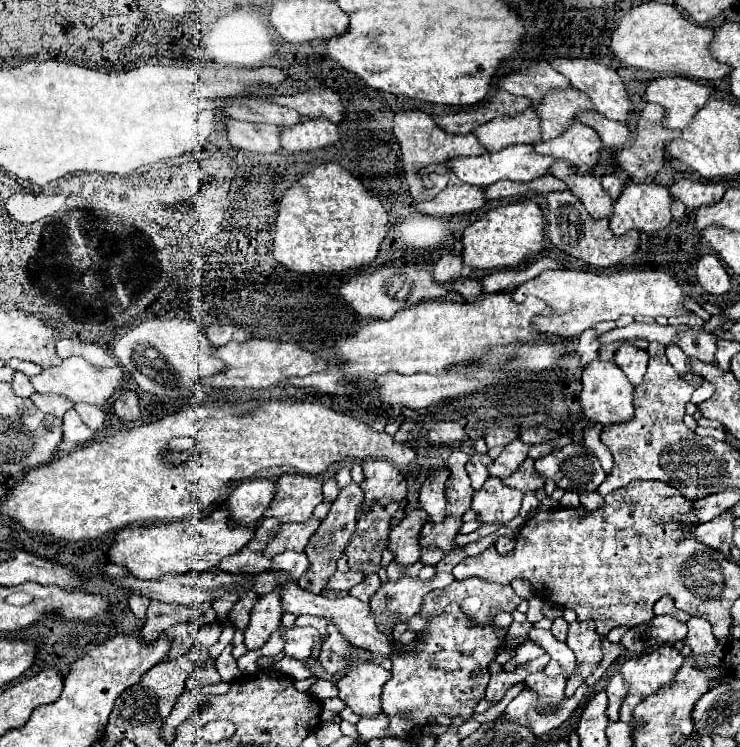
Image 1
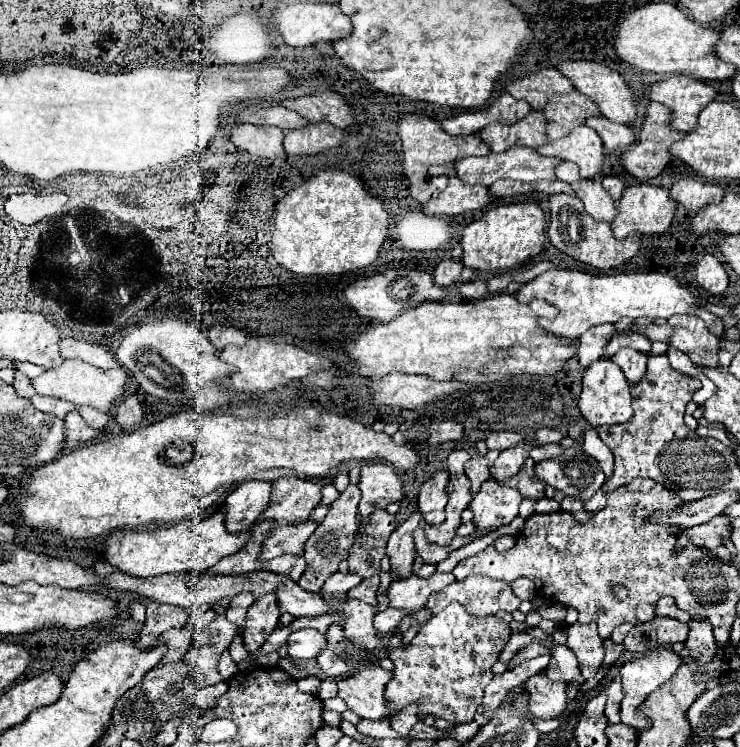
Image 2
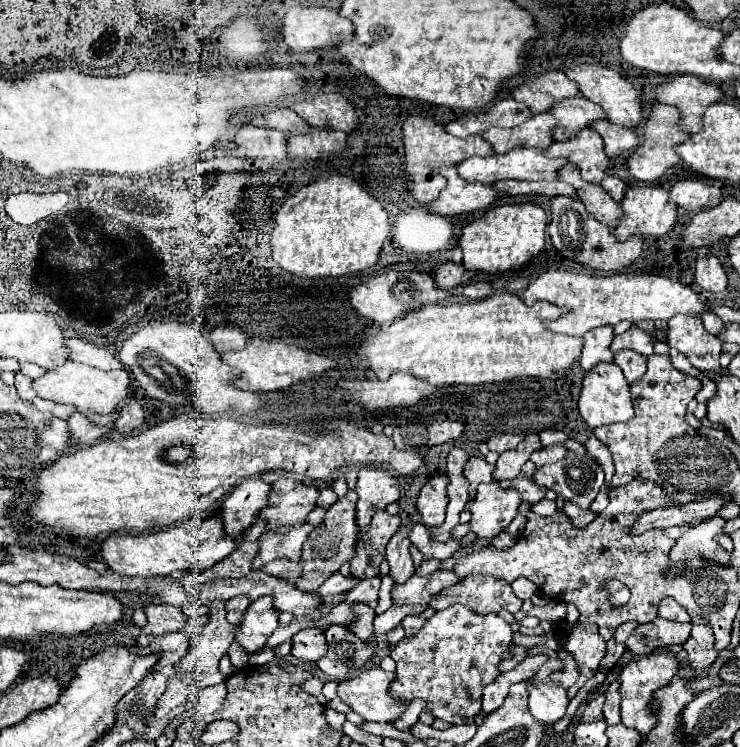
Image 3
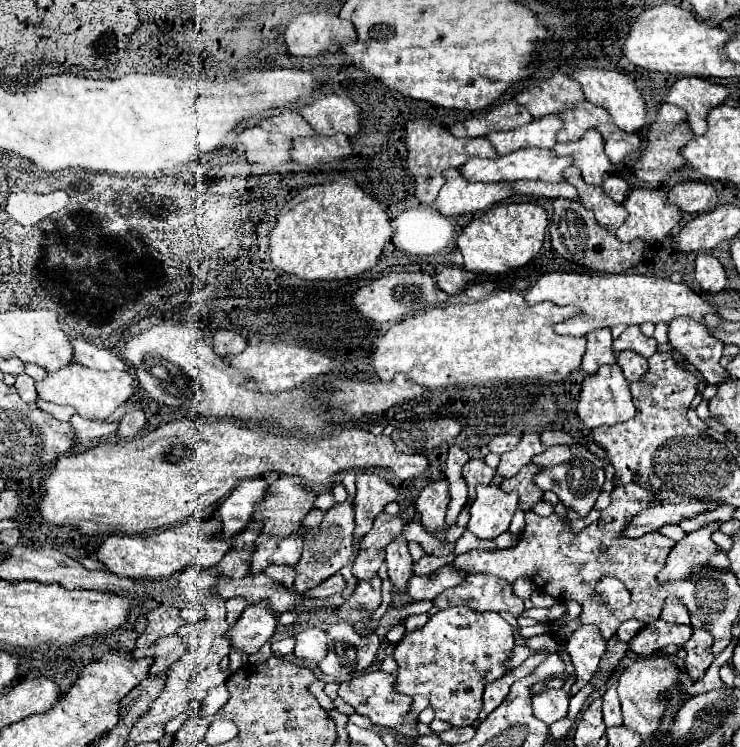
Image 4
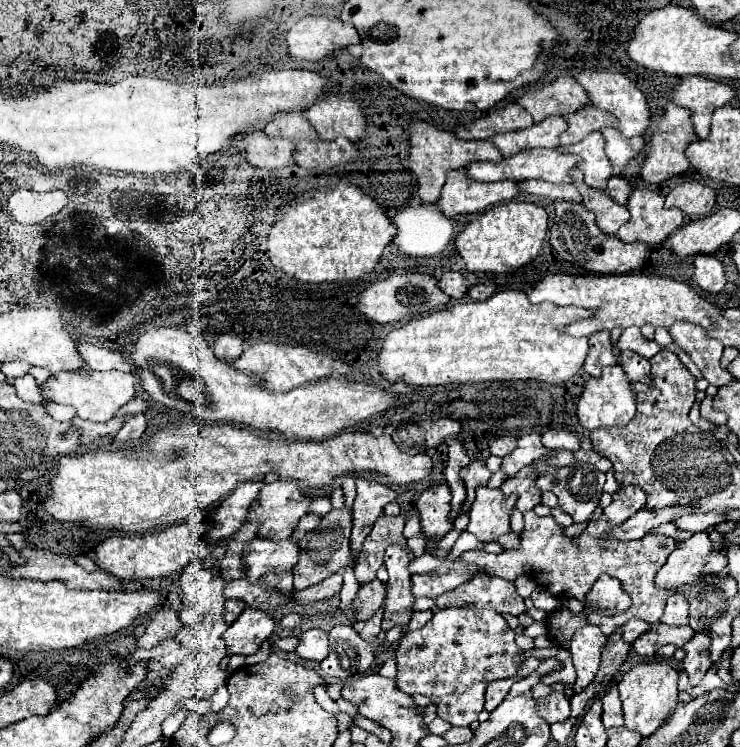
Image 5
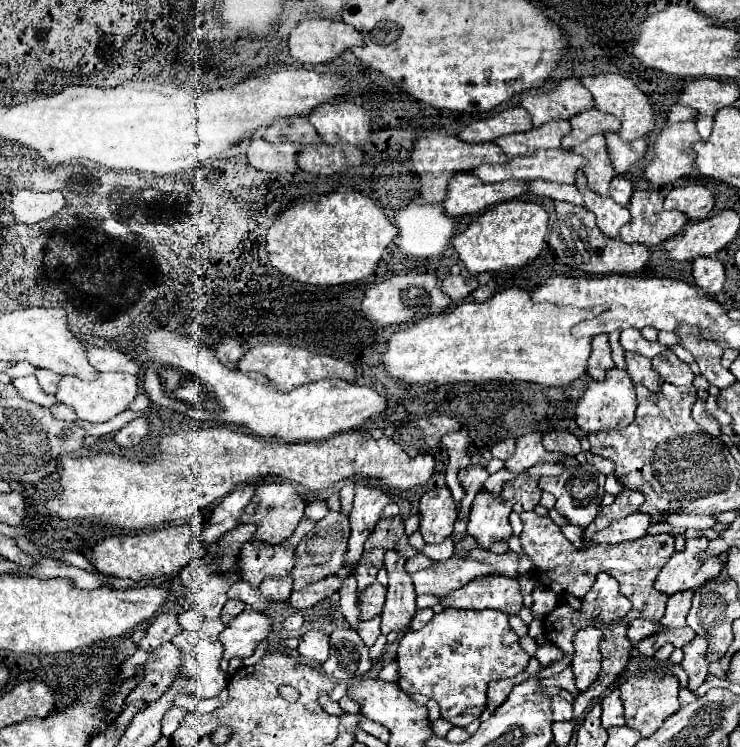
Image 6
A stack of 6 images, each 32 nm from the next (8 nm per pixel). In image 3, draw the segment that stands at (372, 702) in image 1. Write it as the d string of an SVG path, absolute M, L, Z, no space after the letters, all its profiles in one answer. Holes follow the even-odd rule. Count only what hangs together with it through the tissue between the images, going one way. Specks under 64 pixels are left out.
M378 666L366 668L356 678L340 682L338 696L362 718L370 722L394 724L408 708L406 700L396 700L388 696L388 688L394 676L394 672L384 672Z

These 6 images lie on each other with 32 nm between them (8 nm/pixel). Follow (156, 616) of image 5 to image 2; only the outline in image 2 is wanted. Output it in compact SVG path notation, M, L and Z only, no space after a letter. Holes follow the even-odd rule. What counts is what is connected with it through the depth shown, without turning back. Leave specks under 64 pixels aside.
M150 602L146 606L146 624L140 630L140 638L138 638L140 648L150 648L150 644L162 632L166 632L170 628L182 628L186 624L186 620L188 620L188 614L180 606Z

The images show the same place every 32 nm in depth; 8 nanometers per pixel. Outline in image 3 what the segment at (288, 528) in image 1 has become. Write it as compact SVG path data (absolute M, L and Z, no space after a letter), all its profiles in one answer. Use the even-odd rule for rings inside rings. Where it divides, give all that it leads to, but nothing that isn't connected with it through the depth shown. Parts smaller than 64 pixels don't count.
M302 524L298 528L292 528L286 534L276 534L276 532L264 532L258 540L260 548L254 558L254 570L266 566L270 560L300 560L302 556L302 542L308 538L314 526Z

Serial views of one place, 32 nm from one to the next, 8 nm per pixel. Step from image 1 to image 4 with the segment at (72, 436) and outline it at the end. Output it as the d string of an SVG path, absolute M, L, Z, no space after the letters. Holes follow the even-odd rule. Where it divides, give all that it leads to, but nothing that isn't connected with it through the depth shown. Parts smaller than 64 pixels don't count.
M78 414L72 416L70 424L74 426L80 444L88 444L88 442L92 442L96 438L108 436L108 434L118 430L118 422L92 422L92 420L86 420L86 418L78 416Z

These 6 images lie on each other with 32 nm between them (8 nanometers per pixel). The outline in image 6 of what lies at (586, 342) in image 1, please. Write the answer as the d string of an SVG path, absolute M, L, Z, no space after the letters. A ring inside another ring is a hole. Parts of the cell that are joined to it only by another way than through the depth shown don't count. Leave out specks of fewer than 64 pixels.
M598 334L592 340L592 356L588 360L588 374L592 380L604 380L604 376L610 368L614 368L614 360L610 356L608 336Z

